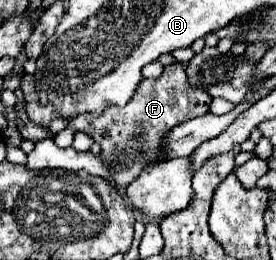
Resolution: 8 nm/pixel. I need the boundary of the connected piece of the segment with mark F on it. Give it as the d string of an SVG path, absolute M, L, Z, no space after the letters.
M174 62L170 66L164 66L164 72L156 80L142 80L136 88L136 96L126 106L108 106L100 116L76 116L66 130L58 132L54 142L58 146L70 146L74 134L80 130L88 136L92 136L100 146L102 146L102 156L104 160L118 172L114 182L116 186L128 186L144 166L156 162L156 154L162 146L164 134L186 120L192 120L196 116L204 116L210 108L212 98L208 92L200 88L192 88L188 84L188 74L186 74L186 64Z

